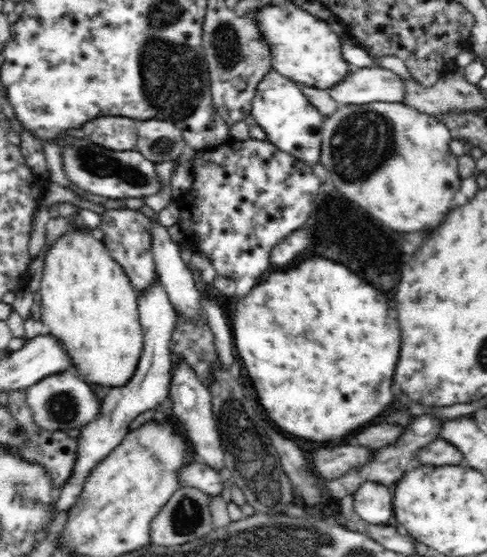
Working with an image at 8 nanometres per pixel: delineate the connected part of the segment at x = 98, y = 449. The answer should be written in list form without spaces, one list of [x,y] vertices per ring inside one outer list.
[[[159,277],[154,279],[154,283],[146,289],[145,292],[139,292],[139,288],[135,289],[138,293],[138,314],[140,317],[140,324],[144,333],[144,345],[143,351],[140,353],[139,363],[136,365],[135,373],[132,374],[131,379],[121,385],[120,387],[109,387],[109,393],[106,393],[104,400],[102,401],[102,412],[89,424],[80,428],[81,434],[78,439],[78,449],[76,457],[75,468],[72,469],[72,475],[65,481],[65,485],[61,485],[59,489],[58,498],[55,501],[55,505],[59,505],[59,511],[68,511],[79,501],[79,495],[83,489],[83,484],[86,483],[87,477],[91,475],[91,469],[95,469],[99,463],[111,451],[114,451],[130,433],[129,424],[137,415],[149,411],[149,409],[155,409],[157,405],[161,405],[161,402],[168,397],[168,390],[170,387],[170,378],[172,377],[173,361],[170,356],[170,348],[172,341],[172,333],[174,332],[176,322],[176,311],[171,304],[171,300],[163,288],[163,284],[160,283]]]

